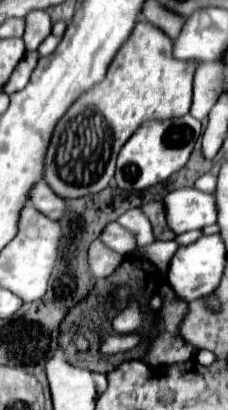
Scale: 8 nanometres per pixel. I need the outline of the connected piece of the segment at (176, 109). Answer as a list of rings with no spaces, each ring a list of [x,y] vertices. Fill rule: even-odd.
[[[141,19],[139,25],[135,25],[135,33],[131,33],[131,37],[127,39],[127,45],[119,49],[115,61],[109,65],[105,81],[91,89],[91,93],[79,97],[79,101],[75,101],[75,105],[65,113],[63,121],[59,121],[59,125],[55,127],[45,161],[45,181],[59,197],[77,199],[103,191],[115,175],[119,149],[143,123],[153,119],[183,117],[185,113],[189,113],[189,101],[193,93],[193,69],[189,61],[175,61],[171,57],[171,49],[173,41],[161,29]]]

